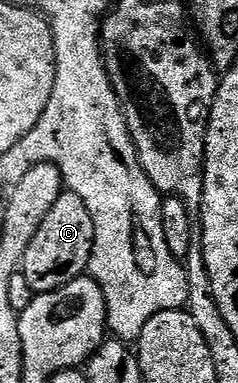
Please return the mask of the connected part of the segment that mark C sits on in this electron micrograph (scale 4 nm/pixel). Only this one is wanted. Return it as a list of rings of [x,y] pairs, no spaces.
[[[68,190],[62,192],[59,202],[51,206],[51,214],[43,218],[43,226],[39,226],[35,238],[31,238],[31,246],[25,251],[23,271],[34,294],[54,292],[78,276],[86,275],[96,243],[97,231],[87,202],[83,202],[79,194]]]

